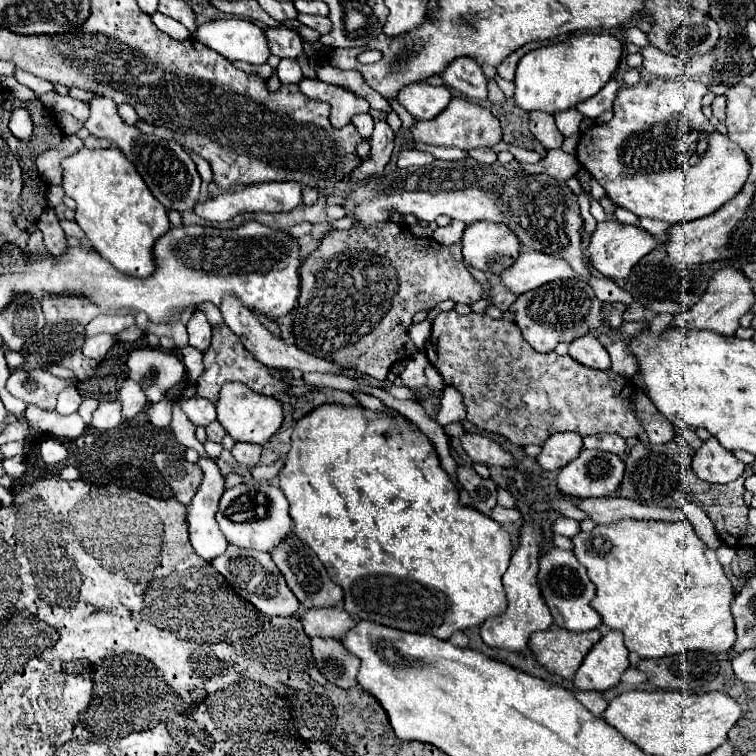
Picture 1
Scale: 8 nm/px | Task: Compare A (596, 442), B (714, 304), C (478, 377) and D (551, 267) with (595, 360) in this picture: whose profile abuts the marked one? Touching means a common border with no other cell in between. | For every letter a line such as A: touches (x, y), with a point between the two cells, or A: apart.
A: apart
B: apart
C: touches (586, 365)
D: apart

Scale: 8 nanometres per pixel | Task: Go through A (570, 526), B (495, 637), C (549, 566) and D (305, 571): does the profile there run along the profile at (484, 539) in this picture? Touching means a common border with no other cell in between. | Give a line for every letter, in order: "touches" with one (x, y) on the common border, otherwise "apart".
A: apart
B: touches (504, 588)
C: apart
D: touches (322, 563)

